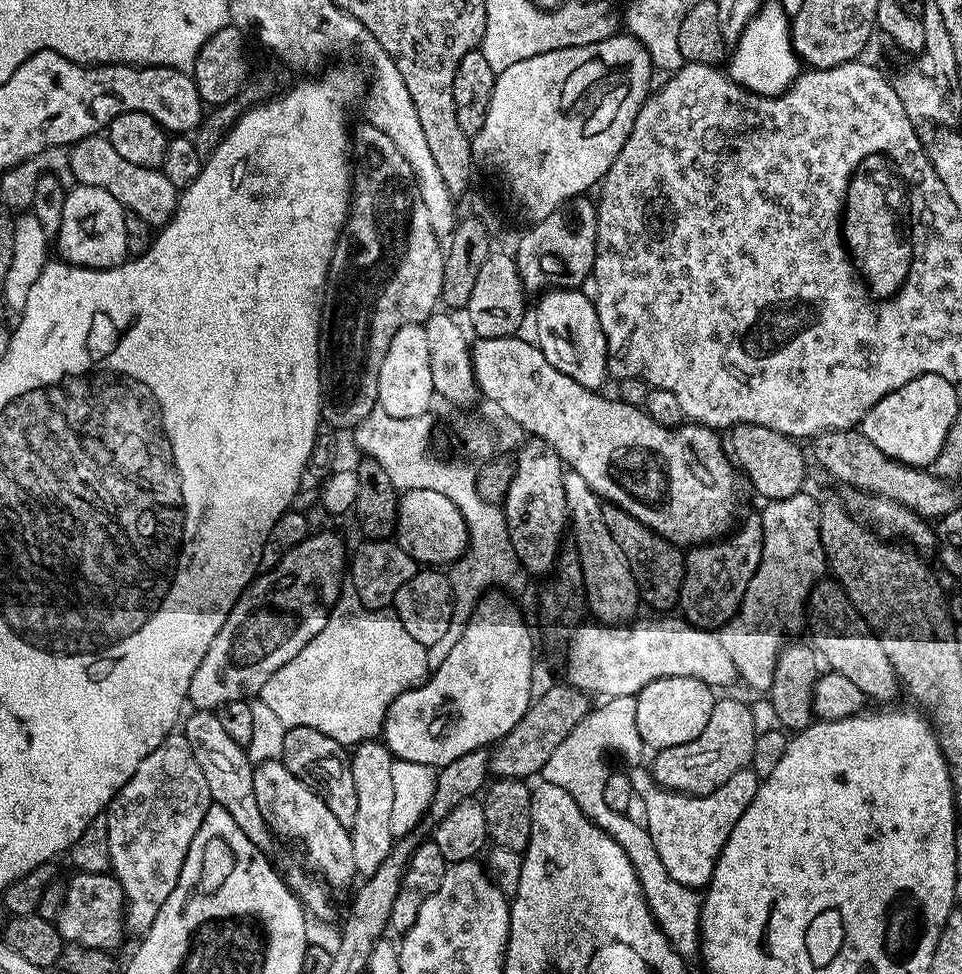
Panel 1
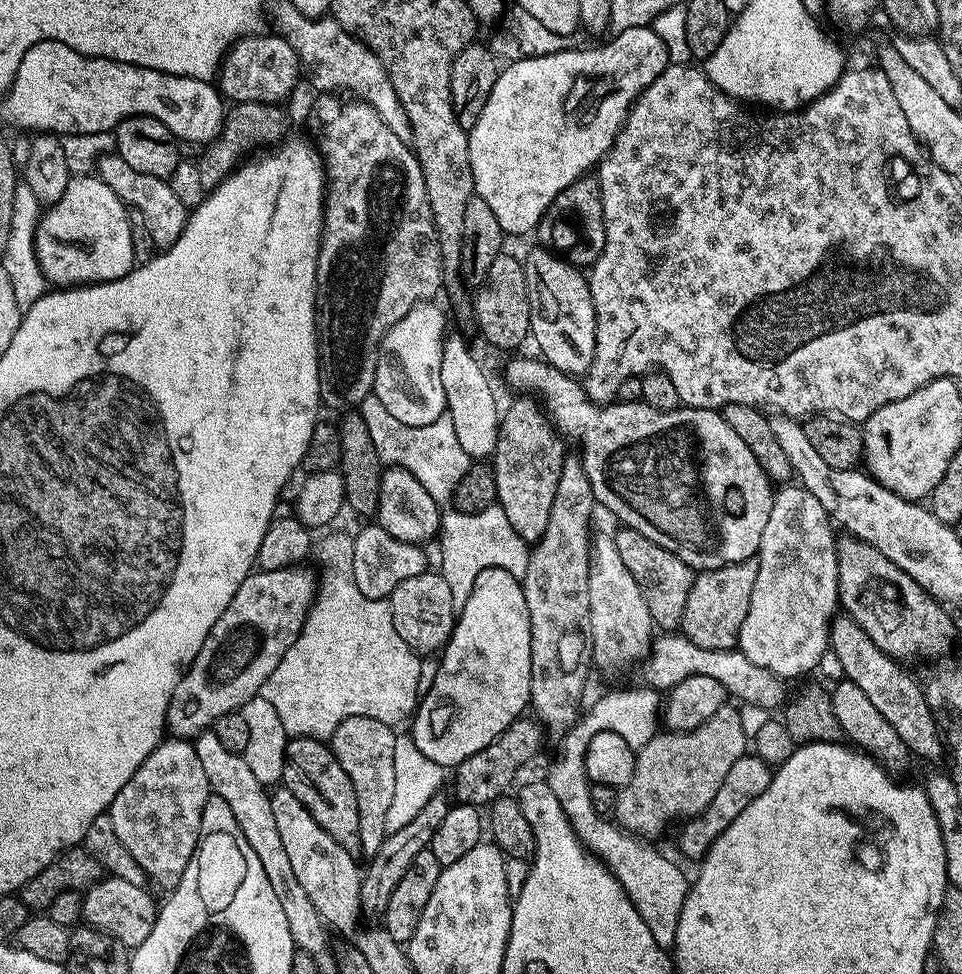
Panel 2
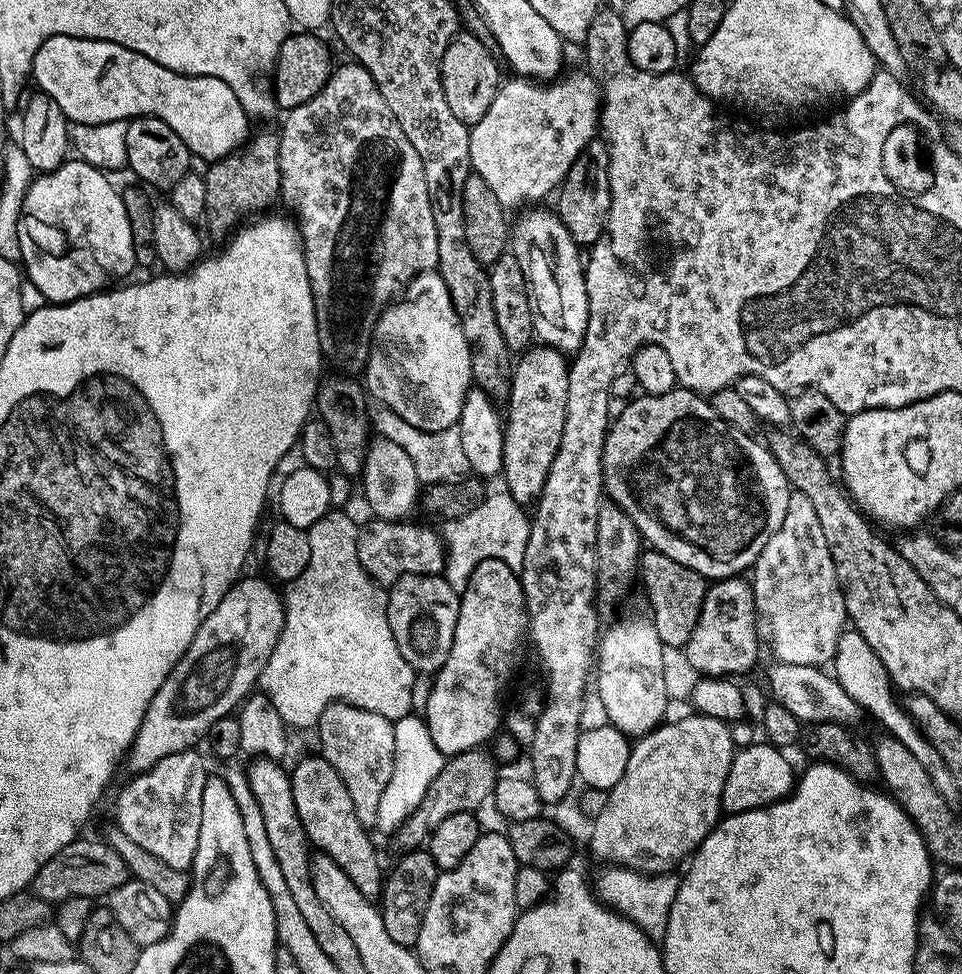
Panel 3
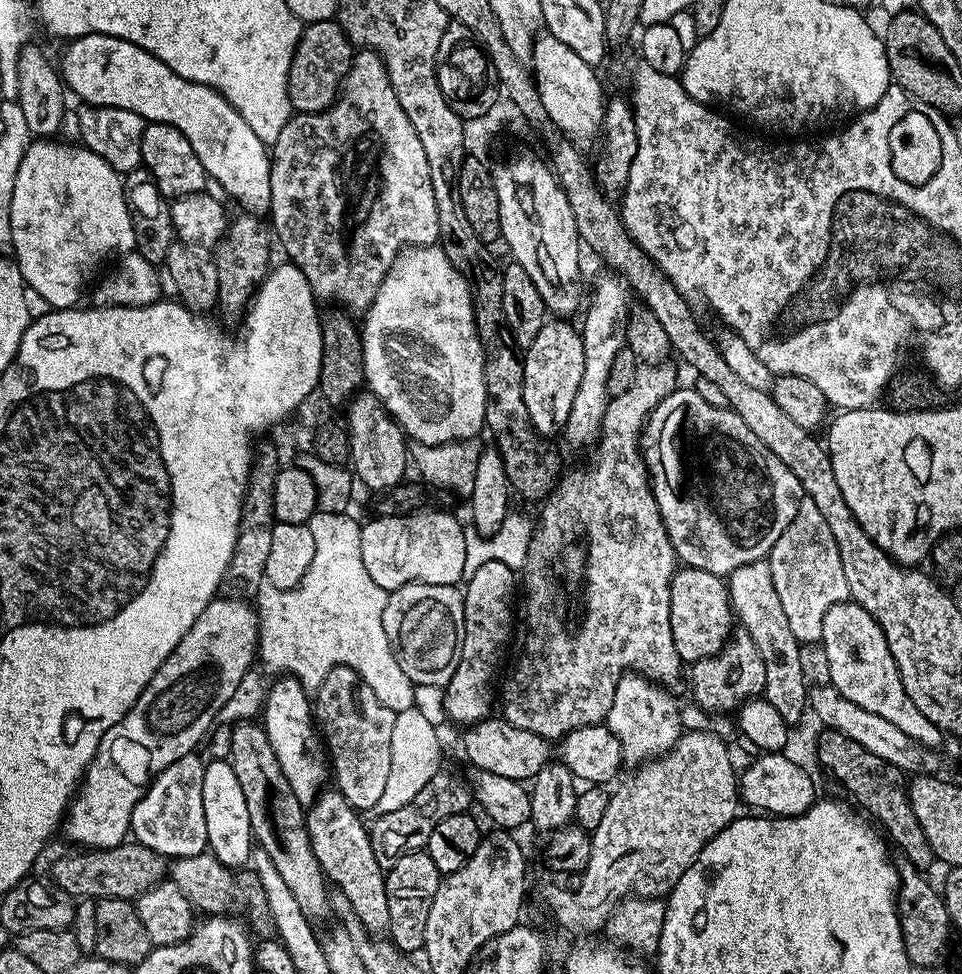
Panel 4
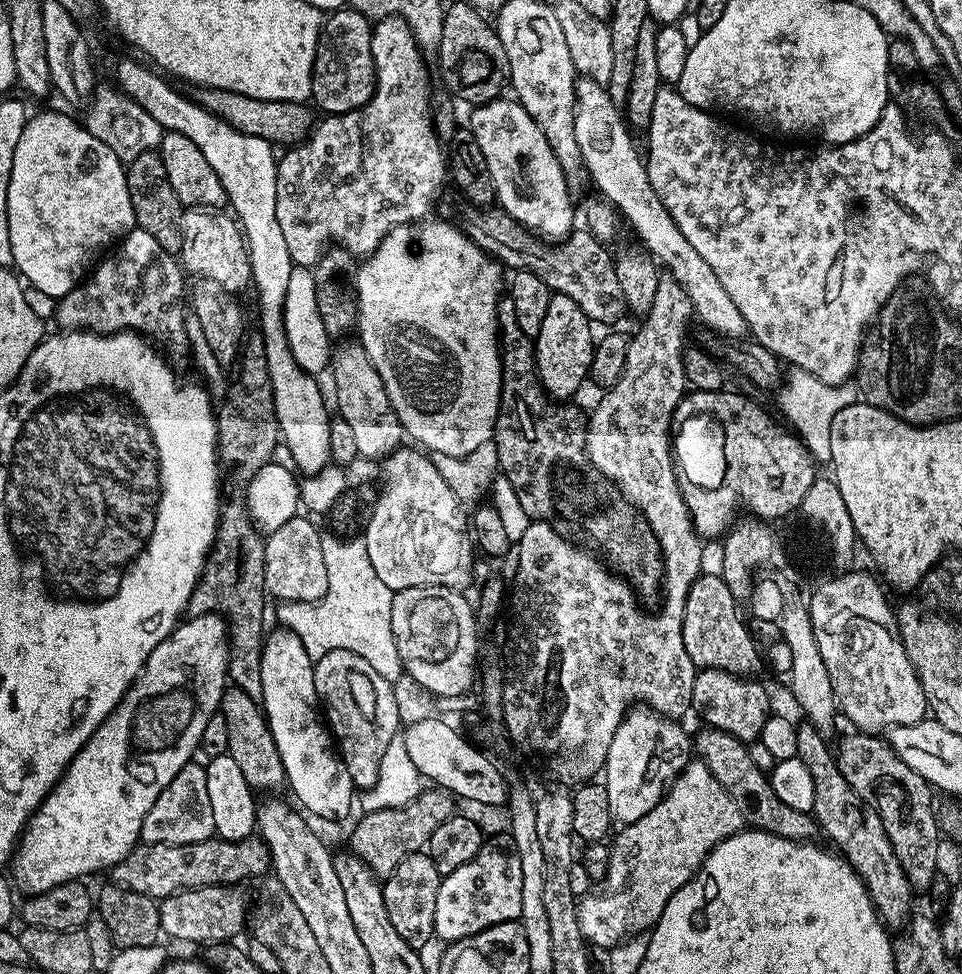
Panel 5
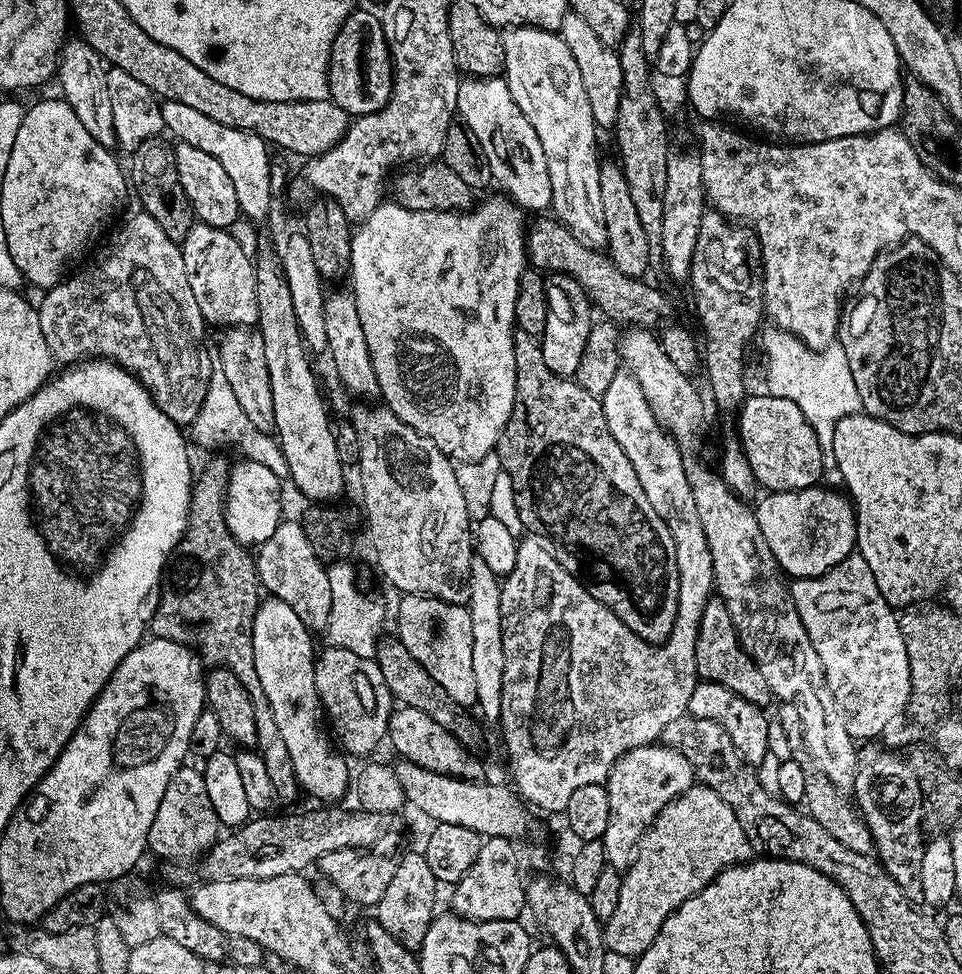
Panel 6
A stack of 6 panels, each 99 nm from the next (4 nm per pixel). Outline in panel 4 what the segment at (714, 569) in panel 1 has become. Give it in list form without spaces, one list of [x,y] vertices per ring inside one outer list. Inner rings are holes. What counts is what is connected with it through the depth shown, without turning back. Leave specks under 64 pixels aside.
[[[737,627],[733,631],[724,649],[710,658],[702,658],[691,665],[692,696],[691,699],[702,710],[717,714],[732,714],[748,700],[757,699],[766,686],[766,666],[762,663],[762,654],[754,646],[754,638],[746,630]]]

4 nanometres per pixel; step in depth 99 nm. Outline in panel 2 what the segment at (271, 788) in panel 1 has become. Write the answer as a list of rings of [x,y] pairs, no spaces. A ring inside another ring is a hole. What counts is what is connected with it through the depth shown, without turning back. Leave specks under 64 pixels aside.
[[[283,786],[277,787],[270,795],[270,811],[274,813],[274,822],[278,822],[278,834],[282,838],[282,846],[290,857],[290,867],[298,877],[298,883],[306,889],[310,902],[314,902],[314,910],[323,918],[329,929],[338,931],[344,938],[352,938],[356,927],[362,921],[360,910],[360,878],[361,865],[356,865],[357,857],[353,853],[342,850],[334,840],[314,820],[314,814],[306,810],[294,794]]]

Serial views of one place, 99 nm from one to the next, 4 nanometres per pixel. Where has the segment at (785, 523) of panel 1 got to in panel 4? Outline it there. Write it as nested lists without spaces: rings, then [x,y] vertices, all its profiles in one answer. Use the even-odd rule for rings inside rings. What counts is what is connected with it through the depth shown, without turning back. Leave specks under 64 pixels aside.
[[[801,499],[794,522],[782,530],[782,538],[774,542],[766,559],[774,580],[774,590],[778,590],[778,602],[782,602],[782,610],[786,610],[794,638],[804,646],[819,645],[826,610],[835,604],[845,603],[849,594],[846,573],[842,571],[842,558],[838,554],[838,542],[834,542],[834,534],[830,534],[826,518],[822,518],[812,500]]]

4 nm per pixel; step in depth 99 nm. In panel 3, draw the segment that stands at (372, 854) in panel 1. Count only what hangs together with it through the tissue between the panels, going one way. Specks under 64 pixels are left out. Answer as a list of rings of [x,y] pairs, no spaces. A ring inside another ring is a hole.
[[[337,702],[322,710],[322,718],[314,729],[320,735],[320,748],[323,758],[338,770],[342,782],[346,782],[346,790],[350,790],[350,799],[354,802],[354,814],[358,814],[358,822],[365,826],[375,825],[378,818],[378,802],[382,802],[382,790],[386,790],[386,782],[390,782],[390,774],[394,774],[394,723],[382,714],[360,709],[347,702]]]

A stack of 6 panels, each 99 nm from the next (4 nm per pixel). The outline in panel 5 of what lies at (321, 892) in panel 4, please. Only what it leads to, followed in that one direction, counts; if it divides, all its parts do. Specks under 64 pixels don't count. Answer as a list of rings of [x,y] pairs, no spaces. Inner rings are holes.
[[[232,686],[225,691],[220,699],[218,714],[226,718],[226,727],[230,742],[228,743],[228,755],[234,758],[234,763],[242,769],[246,782],[257,793],[272,794],[275,788],[284,788],[284,767],[282,758],[278,754],[278,748],[274,746],[274,738],[270,734],[270,726],[265,718],[261,705],[253,697],[250,697],[241,688]]]

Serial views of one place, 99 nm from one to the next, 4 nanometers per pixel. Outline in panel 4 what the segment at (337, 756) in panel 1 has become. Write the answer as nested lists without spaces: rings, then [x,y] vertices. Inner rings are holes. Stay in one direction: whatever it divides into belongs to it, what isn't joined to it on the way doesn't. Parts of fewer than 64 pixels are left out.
[[[325,790],[307,809],[308,845],[318,858],[320,869],[331,887],[350,902],[350,910],[365,932],[380,938],[390,926],[390,906],[386,903],[386,870],[374,858],[374,846],[367,823],[360,821],[361,813],[346,802],[339,790]]]

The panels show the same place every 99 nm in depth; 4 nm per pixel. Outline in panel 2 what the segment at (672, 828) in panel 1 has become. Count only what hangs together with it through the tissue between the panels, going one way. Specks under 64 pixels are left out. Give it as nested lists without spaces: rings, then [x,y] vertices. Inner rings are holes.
[[[745,754],[742,758],[738,758],[738,762],[730,766],[726,782],[718,786],[714,802],[710,802],[710,806],[706,806],[706,810],[702,810],[697,816],[679,825],[680,833],[676,836],[676,844],[680,847],[681,854],[689,856],[693,862],[703,858],[708,848],[718,838],[718,834],[722,834],[722,830],[726,830],[726,826],[730,826],[730,822],[734,822],[734,818],[738,818],[738,814],[742,814],[742,810],[746,810],[746,806],[750,806],[750,802],[754,802],[754,798],[758,798],[758,794],[762,794],[766,786],[770,786],[772,774],[773,769],[770,765],[754,754]]]

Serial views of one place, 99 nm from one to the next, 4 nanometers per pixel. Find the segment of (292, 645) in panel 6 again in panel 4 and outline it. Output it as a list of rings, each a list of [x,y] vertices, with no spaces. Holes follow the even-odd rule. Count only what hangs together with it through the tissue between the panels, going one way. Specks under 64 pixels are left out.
[[[284,674],[271,681],[272,689],[268,692],[268,701],[264,704],[262,723],[270,738],[270,746],[274,746],[274,754],[278,754],[278,763],[282,766],[282,774],[286,774],[286,782],[290,782],[290,790],[294,790],[294,798],[305,806],[310,806],[325,791],[330,780],[330,757],[324,747],[324,741],[318,731],[314,719],[314,704],[309,693],[292,676]]]

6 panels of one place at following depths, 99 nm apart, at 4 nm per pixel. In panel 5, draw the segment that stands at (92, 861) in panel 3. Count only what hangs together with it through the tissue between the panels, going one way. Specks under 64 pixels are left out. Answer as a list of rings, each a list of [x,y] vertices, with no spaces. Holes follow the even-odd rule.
[[[213,838],[197,844],[145,844],[136,847],[119,860],[110,870],[111,883],[146,894],[157,902],[187,888],[236,886],[239,880],[263,877],[270,868],[268,845],[259,838],[221,840]]]

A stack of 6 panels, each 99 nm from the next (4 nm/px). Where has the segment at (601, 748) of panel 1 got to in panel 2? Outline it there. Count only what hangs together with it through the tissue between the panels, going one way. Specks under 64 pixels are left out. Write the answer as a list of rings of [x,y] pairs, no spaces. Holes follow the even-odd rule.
[[[639,687],[620,688],[617,692],[608,692],[605,696],[598,697],[592,705],[589,703],[586,711],[576,721],[576,725],[559,741],[560,749],[556,752],[556,761],[549,766],[546,779],[550,790],[554,790],[554,795],[558,797],[558,803],[562,805],[562,814],[566,814],[574,834],[584,843],[588,851],[597,856],[611,870],[614,878],[618,878],[622,890],[626,890],[630,902],[634,902],[634,910],[638,910],[638,914],[642,914],[642,922],[646,922],[650,934],[654,934],[654,942],[658,942],[660,948],[668,950],[676,942],[678,918],[682,914],[682,906],[686,902],[686,894],[690,887],[689,877],[684,877],[683,870],[670,857],[663,856],[652,845],[655,843],[632,835],[625,828],[621,828],[615,819],[598,814],[598,810],[594,810],[594,802],[590,802],[592,784],[589,781],[586,770],[587,747],[590,746],[590,740],[600,731],[614,731],[616,734],[620,734],[634,750],[639,750],[642,746],[646,746],[646,742],[650,742],[650,738],[657,735],[658,727],[656,728],[656,720],[658,724],[662,716],[661,693],[655,688]]]

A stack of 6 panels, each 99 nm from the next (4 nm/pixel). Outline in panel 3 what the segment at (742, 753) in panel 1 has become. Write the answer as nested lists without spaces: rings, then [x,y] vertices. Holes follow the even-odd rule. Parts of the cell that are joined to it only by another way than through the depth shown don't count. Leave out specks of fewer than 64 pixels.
[[[693,714],[682,718],[681,720],[669,720],[661,723],[659,728],[655,728],[653,732],[639,737],[631,745],[629,750],[629,762],[626,763],[625,773],[622,778],[618,779],[618,784],[614,785],[607,791],[608,801],[602,810],[602,814],[598,814],[591,821],[592,824],[592,852],[600,860],[608,860],[609,865],[619,866],[621,868],[633,868],[635,872],[646,872],[650,876],[659,876],[661,874],[671,873],[676,867],[683,865],[685,861],[691,857],[692,853],[700,847],[713,828],[720,823],[722,819],[722,790],[726,782],[726,774],[730,774],[730,762],[734,755],[734,745],[731,740],[731,727],[729,721],[719,720],[716,717],[703,716],[701,714]]]

